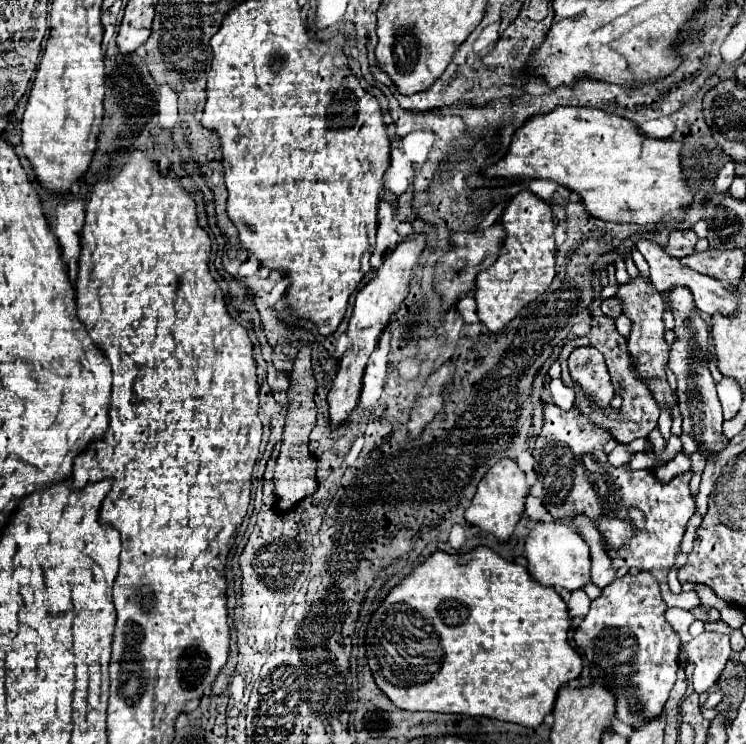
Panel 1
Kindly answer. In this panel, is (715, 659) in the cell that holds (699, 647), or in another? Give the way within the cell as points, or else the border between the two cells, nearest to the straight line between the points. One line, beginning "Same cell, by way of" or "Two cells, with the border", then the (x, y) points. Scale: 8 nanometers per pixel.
Same cell, by way of (710, 653)

